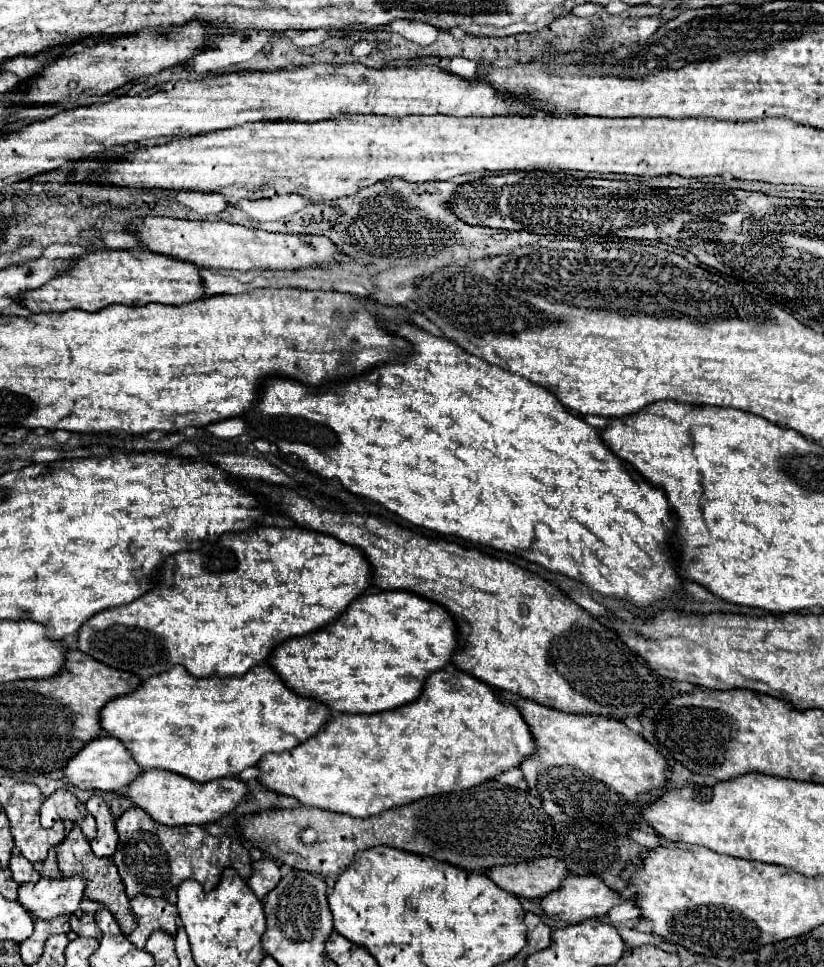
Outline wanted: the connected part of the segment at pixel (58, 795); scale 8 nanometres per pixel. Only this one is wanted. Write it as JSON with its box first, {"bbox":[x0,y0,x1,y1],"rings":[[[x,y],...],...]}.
{"bbox":[40,789,96,839],"rings":[[[58,789],[56,793],[52,793],[50,797],[44,799],[42,809],[40,809],[40,817],[42,817],[42,827],[52,827],[56,819],[72,819],[76,823],[80,823],[82,833],[92,839],[96,837],[94,829],[94,817],[88,813],[86,805],[82,805],[74,793],[66,791],[66,789]]]}

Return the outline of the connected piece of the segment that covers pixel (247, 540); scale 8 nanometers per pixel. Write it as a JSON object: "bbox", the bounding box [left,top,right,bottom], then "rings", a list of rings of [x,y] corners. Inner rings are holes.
{"bbox":[78,527,372,679],"rings":[[[256,527],[244,533],[228,533],[224,535],[220,541],[216,543],[208,543],[202,545],[196,551],[180,551],[174,557],[168,557],[168,561],[164,563],[164,569],[158,575],[158,583],[150,593],[142,595],[140,599],[128,603],[128,605],[120,605],[114,609],[106,609],[100,611],[98,615],[90,617],[78,633],[78,649],[92,655],[94,659],[114,667],[114,669],[124,669],[130,673],[136,673],[142,679],[148,679],[152,675],[164,673],[174,665],[184,665],[194,677],[240,677],[244,673],[248,673],[248,669],[252,669],[254,665],[266,663],[274,651],[276,645],[294,639],[294,637],[304,637],[316,629],[322,629],[324,625],[330,625],[332,621],[336,621],[344,609],[362,593],[366,591],[372,581],[370,581],[372,569],[364,557],[364,553],[360,553],[360,549],[356,549],[354,545],[344,545],[342,541],[336,541],[336,537],[328,537],[326,533],[312,533],[310,529],[300,529],[300,527]]]}

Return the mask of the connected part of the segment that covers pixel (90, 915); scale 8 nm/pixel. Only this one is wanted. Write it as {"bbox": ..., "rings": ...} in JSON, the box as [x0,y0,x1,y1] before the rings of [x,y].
{"bbox":[70,899,102,939],"rings":[[[84,899],[84,903],[78,909],[78,913],[74,913],[70,917],[70,927],[72,927],[72,931],[76,935],[80,935],[80,937],[94,937],[94,939],[102,937],[100,927],[94,921],[96,909],[100,909],[100,903],[92,903],[92,901]]]}

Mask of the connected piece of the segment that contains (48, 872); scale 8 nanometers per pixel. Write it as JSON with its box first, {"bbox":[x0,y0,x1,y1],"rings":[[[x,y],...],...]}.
{"bbox":[34,847,60,877],"rings":[[[52,847],[52,849],[48,851],[48,857],[46,857],[44,861],[34,863],[34,869],[36,869],[42,877],[60,877],[58,863],[56,863],[56,849]]]}

